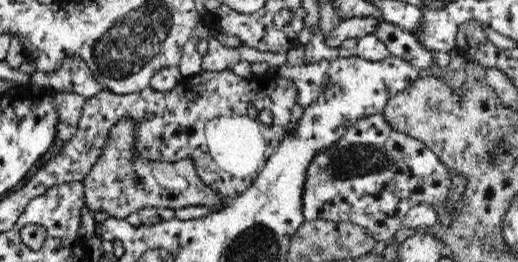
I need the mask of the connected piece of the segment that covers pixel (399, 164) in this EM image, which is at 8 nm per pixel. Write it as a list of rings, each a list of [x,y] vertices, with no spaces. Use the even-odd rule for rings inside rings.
[[[374,114],[359,119],[347,129],[341,139],[325,149],[319,149],[317,155],[313,155],[302,185],[302,214],[304,221],[351,221],[369,229],[378,241],[386,242],[399,231],[405,214],[417,205],[432,207],[436,211],[437,224],[442,226],[442,229],[451,228],[456,223],[455,219],[459,217],[458,202],[461,197],[457,199],[456,206],[451,209],[447,207],[451,185],[451,169],[447,168],[432,150],[421,141],[391,129],[382,114]]]

